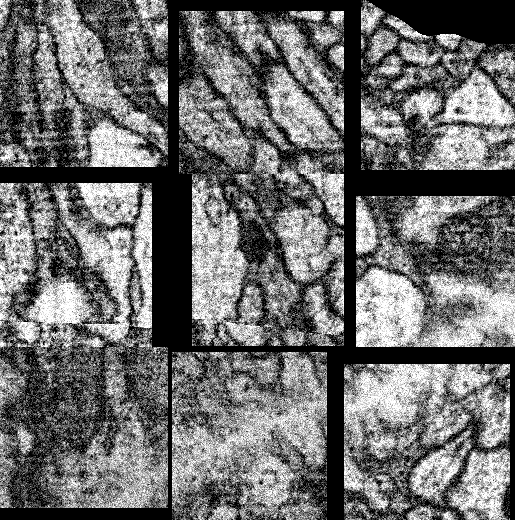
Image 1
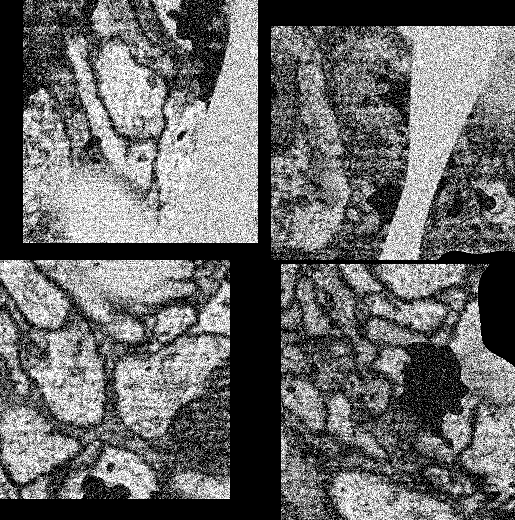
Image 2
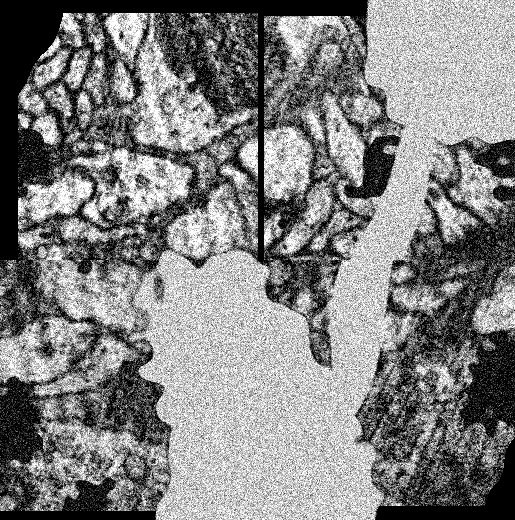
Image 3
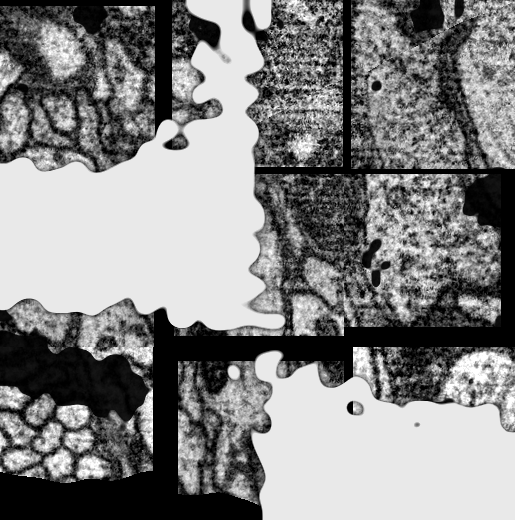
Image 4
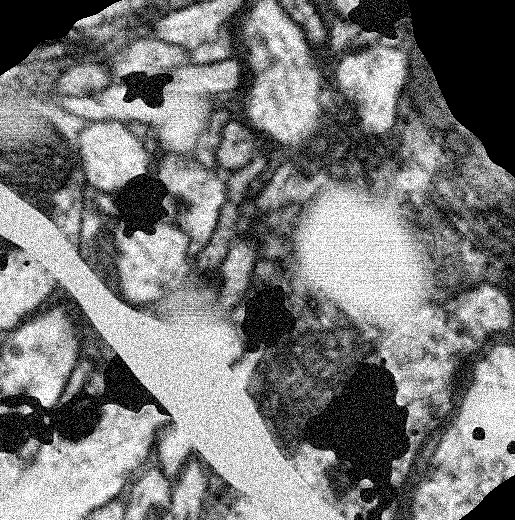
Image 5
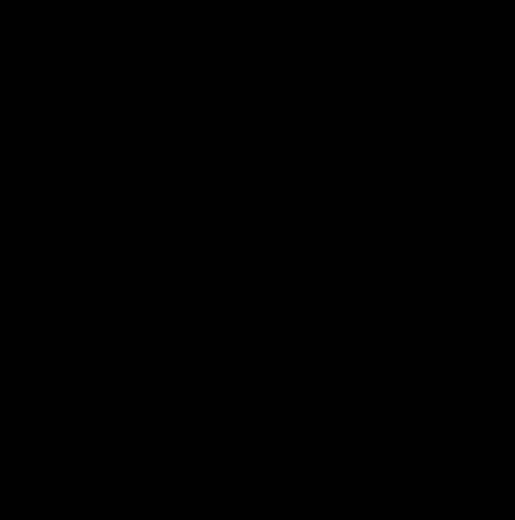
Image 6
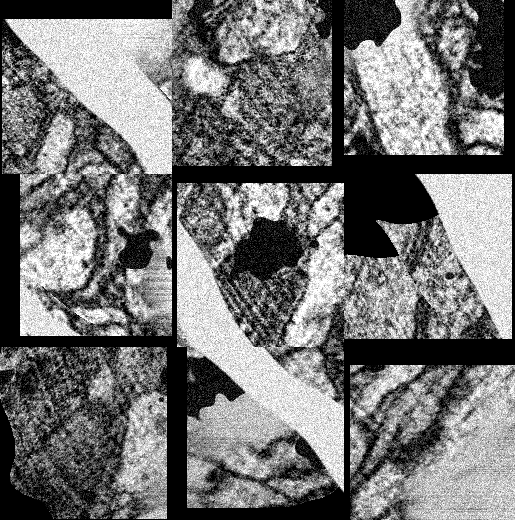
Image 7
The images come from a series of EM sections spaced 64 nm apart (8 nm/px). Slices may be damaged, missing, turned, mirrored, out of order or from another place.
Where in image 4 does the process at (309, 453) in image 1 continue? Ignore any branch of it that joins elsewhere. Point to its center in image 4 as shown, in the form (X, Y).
(181, 77)

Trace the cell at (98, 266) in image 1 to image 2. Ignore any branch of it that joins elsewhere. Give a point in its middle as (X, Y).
(133, 161)

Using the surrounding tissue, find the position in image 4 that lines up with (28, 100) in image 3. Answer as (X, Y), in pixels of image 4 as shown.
(52, 445)

